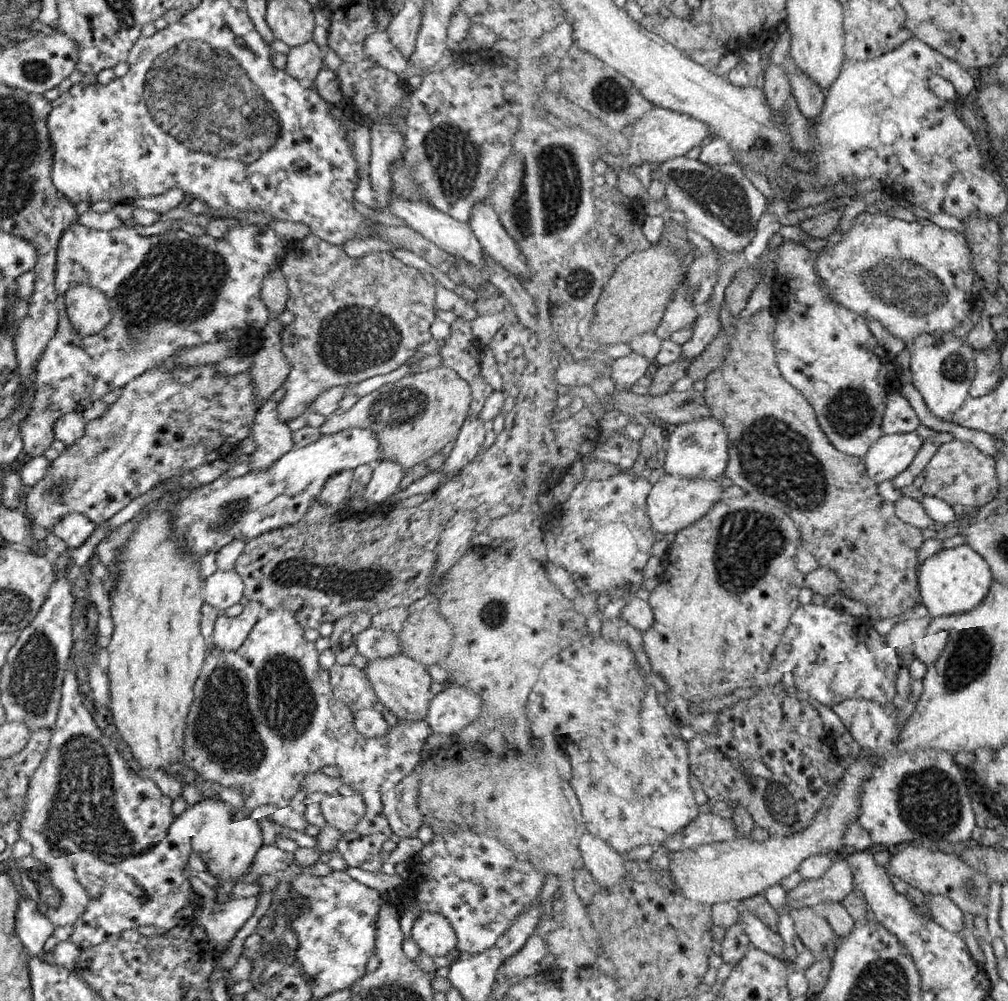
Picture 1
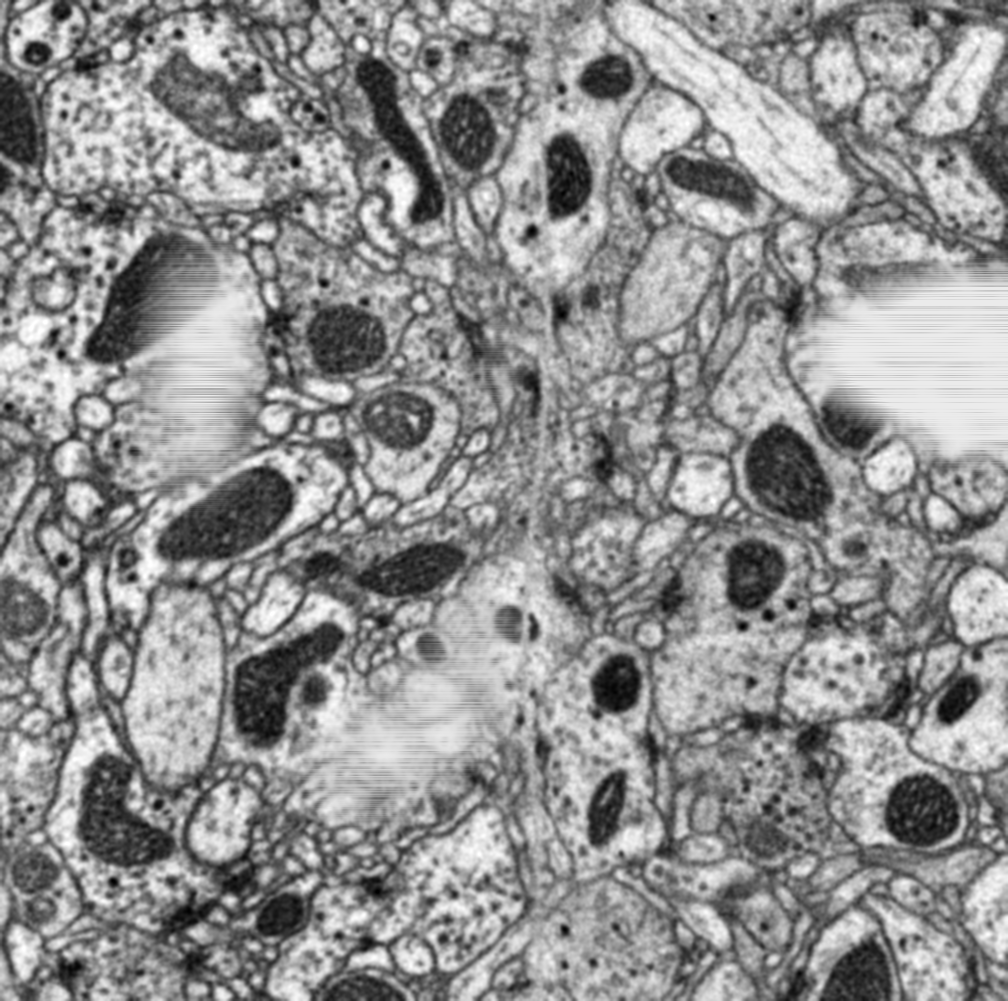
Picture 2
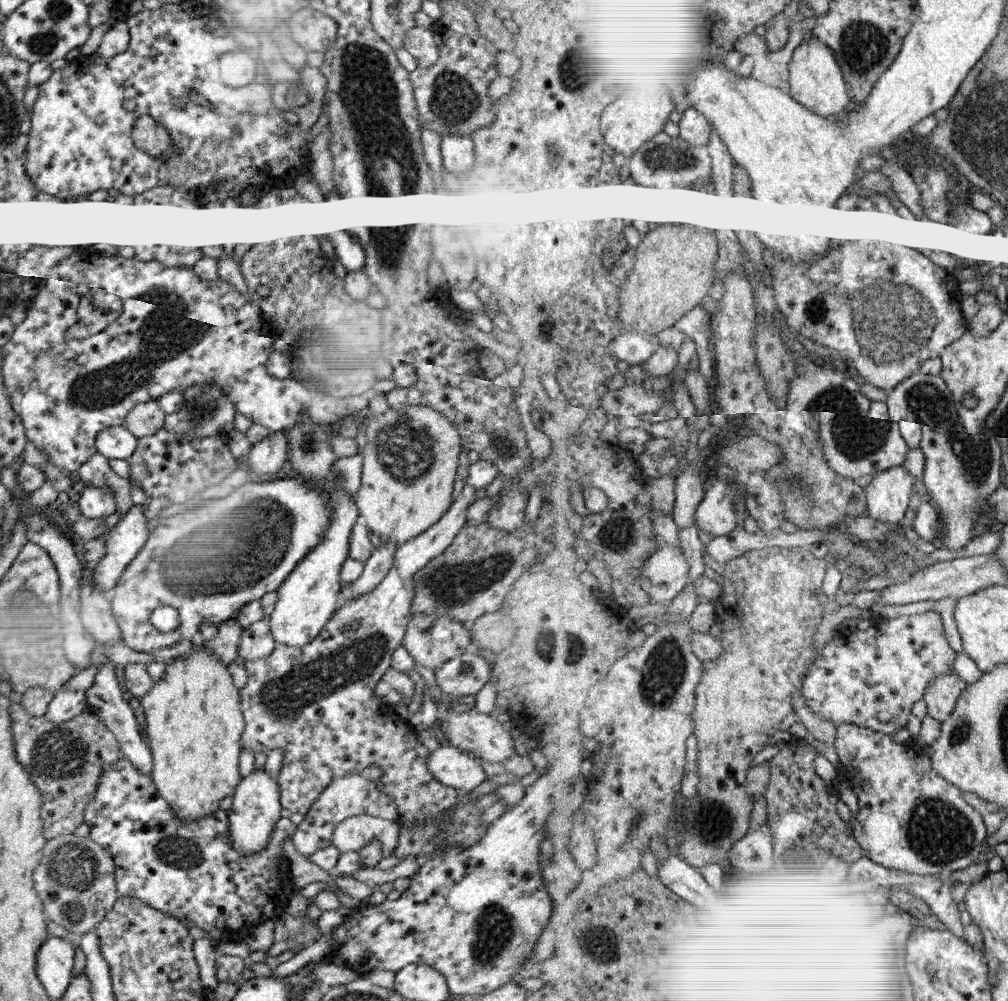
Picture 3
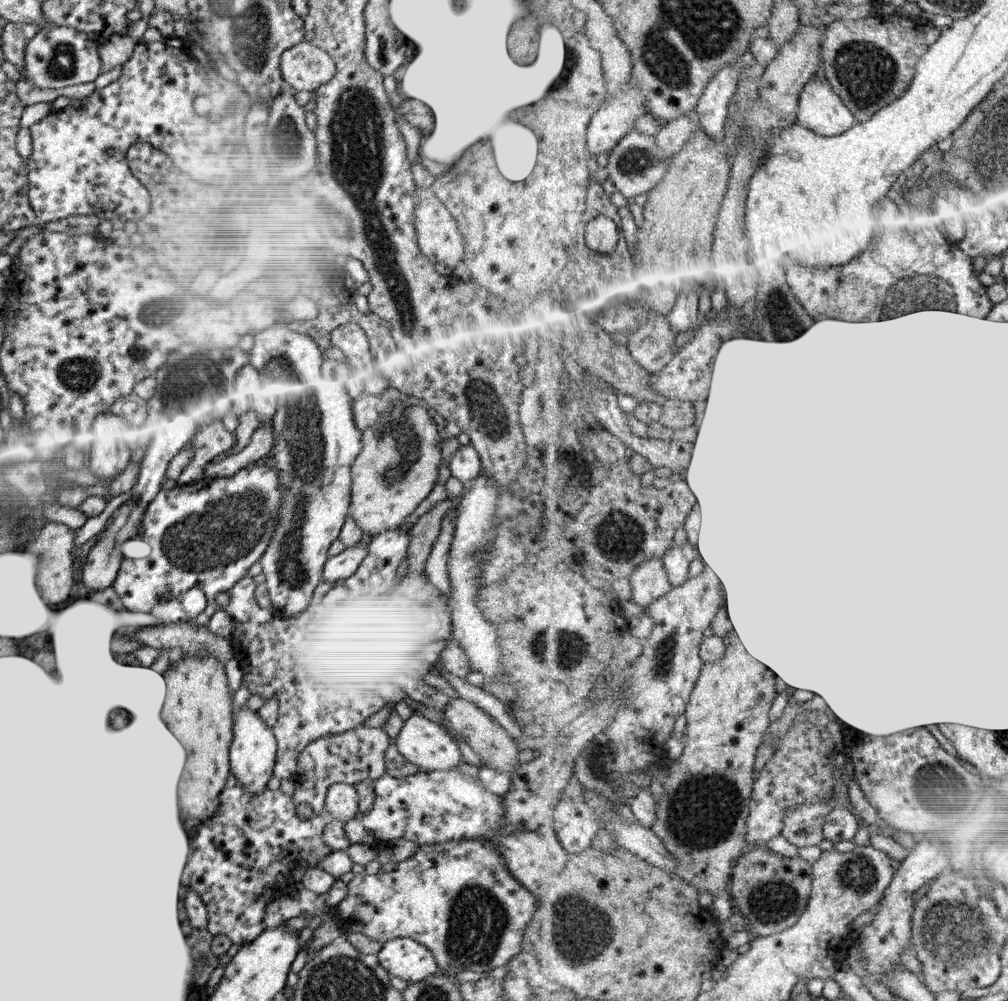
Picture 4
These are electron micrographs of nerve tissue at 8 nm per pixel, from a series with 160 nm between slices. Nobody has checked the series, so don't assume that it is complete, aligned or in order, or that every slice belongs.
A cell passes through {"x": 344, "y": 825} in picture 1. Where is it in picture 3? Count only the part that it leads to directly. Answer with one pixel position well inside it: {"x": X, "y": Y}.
{"x": 351, "y": 835}

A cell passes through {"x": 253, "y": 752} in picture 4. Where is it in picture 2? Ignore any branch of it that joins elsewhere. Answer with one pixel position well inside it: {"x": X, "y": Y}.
{"x": 225, "y": 823}

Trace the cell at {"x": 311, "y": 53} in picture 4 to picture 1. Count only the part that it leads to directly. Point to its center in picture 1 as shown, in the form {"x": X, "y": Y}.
{"x": 302, "y": 65}

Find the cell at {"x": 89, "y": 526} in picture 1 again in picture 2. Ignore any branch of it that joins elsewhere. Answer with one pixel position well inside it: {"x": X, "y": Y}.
{"x": 83, "y": 501}

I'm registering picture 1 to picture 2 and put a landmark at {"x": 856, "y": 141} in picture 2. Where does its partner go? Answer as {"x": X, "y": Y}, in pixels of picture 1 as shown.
{"x": 837, "y": 126}

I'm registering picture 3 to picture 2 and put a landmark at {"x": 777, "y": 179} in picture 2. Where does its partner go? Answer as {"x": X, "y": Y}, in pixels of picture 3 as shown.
{"x": 759, "y": 159}

